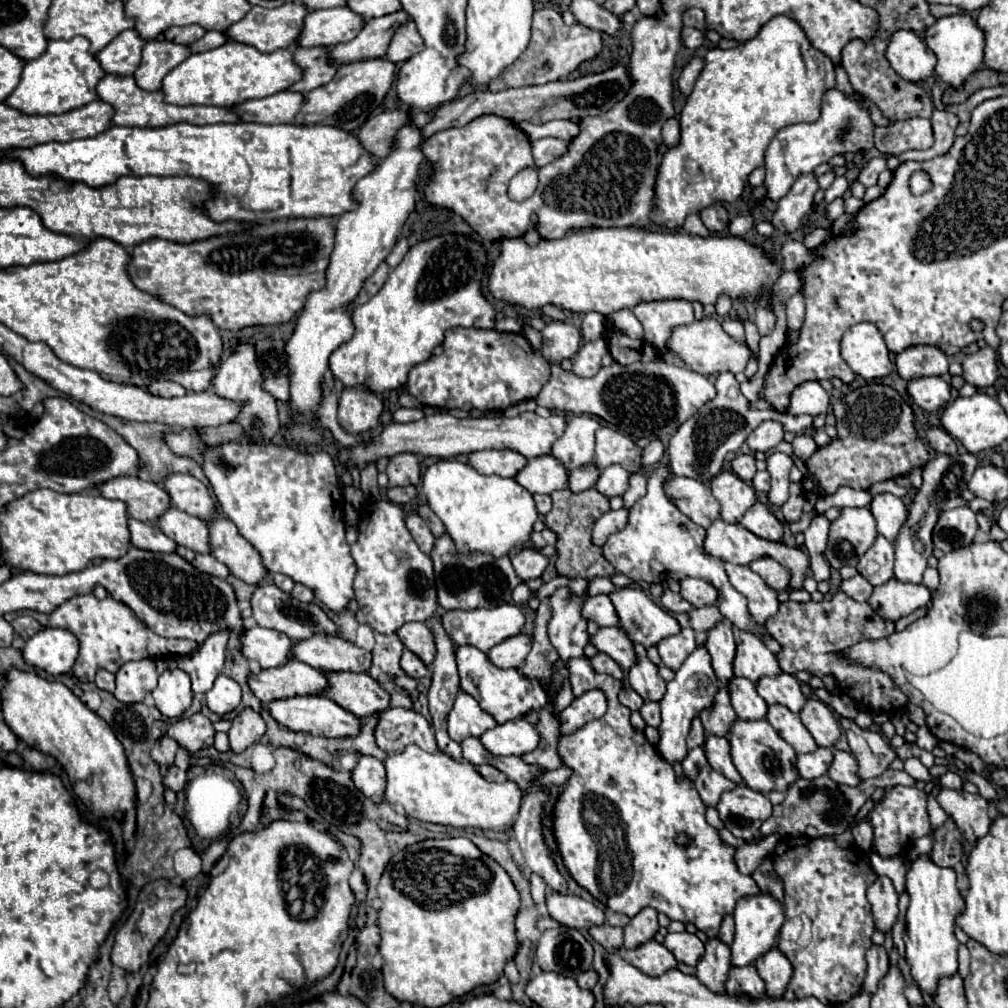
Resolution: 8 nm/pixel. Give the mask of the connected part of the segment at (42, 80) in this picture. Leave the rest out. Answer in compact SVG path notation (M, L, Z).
M74 36L72 40L50 40L48 50L40 58L26 62L22 80L6 98L6 104L24 114L64 114L82 108L92 100L100 100L100 96L96 96L96 84L104 76L106 72L90 52L90 42L84 36Z

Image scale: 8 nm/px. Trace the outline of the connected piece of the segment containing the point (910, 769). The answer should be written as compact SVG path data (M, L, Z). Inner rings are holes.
M910 758L904 762L904 770L914 778L914 780L932 780L932 776L928 774L928 768L920 764L918 758Z

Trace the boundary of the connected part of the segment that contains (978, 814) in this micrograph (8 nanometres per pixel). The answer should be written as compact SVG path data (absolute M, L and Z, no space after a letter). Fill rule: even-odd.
M946 790L938 794L938 804L954 818L962 836L970 846L982 836L988 834L990 816L988 816L988 802L980 794L966 794L964 790Z

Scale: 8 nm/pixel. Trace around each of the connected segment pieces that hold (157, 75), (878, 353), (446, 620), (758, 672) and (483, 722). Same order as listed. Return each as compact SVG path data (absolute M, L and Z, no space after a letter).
M150 40L142 50L142 64L134 72L142 90L160 90L164 76L190 56L190 48L170 40Z
M870 322L850 326L842 336L840 352L852 372L862 376L864 380L884 378L894 370L882 334Z
M502 604L496 608L476 608L476 610L452 610L452 612L444 612L440 620L446 634L454 642L454 648L470 644L482 652L488 652L492 646L500 644L502 640L520 634L524 626L524 614L514 604Z
M742 630L740 644L736 646L734 676L744 676L756 682L762 676L776 676L776 674L780 674L780 668L774 654L764 646L760 636Z
M460 692L450 714L448 714L448 734L452 740L462 742L468 736L480 736L482 732L496 726L496 720L480 708L480 704L468 696L466 692Z

